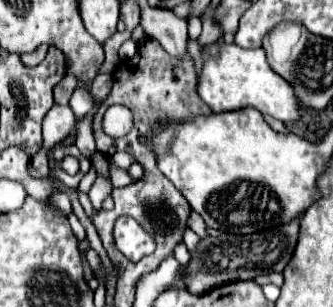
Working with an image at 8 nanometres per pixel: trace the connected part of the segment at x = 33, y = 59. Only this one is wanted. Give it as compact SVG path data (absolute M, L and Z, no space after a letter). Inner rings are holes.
M40 45L36 51L32 51L32 53L28 53L28 55L22 55L22 61L26 63L26 65L38 65L42 59L44 59L44 55L46 55L46 51L48 51L48 45Z

